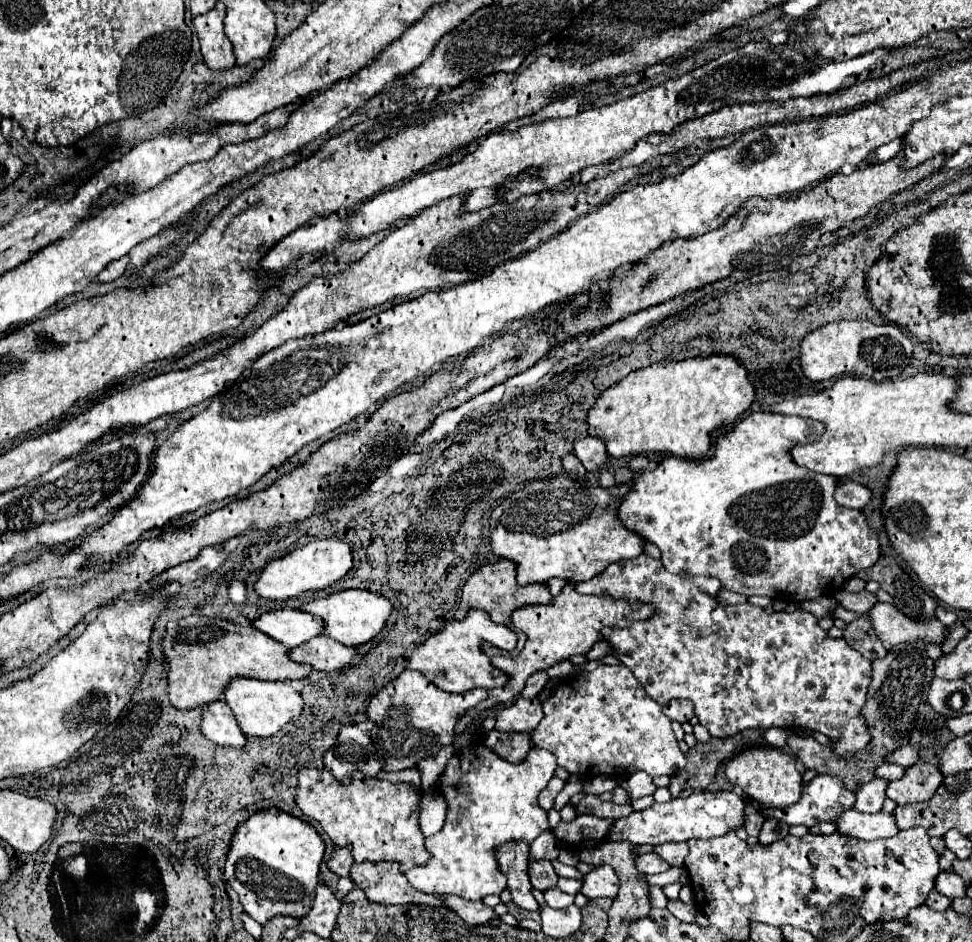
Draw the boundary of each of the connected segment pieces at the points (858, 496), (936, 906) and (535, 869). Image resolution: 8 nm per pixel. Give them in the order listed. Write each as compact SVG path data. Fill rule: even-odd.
M843 479L845 483L839 487L839 493L835 497L835 501L839 501L839 505L843 507L851 507L851 509L863 509L871 503L871 489L867 489L865 485L859 485L851 479Z
M933 889L933 891L929 893L929 897L927 897L925 905L927 905L927 907L931 907L933 911L945 911L945 909L949 909L951 899L947 899L947 897L945 897L945 895L941 895L937 889Z
M531 861L529 863L529 877L531 877L531 885L539 891L551 889L559 881L559 877L549 861Z

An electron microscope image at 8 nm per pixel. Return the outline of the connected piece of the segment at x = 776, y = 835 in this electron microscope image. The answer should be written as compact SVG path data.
M767 819L761 833L759 833L759 841L761 843L773 843L773 841L779 841L779 839L783 839L787 835L789 835L789 825L787 823Z

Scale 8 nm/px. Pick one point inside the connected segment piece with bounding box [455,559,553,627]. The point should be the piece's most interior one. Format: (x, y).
(494, 588)

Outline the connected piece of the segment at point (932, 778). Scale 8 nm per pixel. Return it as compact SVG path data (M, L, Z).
M919 761L913 767L909 767L901 779L889 783L887 797L893 799L897 805L923 803L935 795L941 783L943 773L935 765Z

